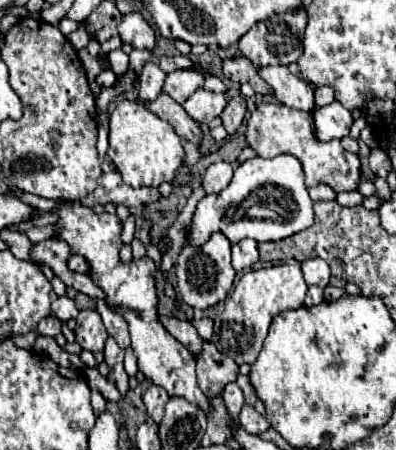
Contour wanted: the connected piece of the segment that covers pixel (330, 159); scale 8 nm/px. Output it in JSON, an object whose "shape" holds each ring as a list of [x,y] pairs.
{"shape":[[[274,102],[260,104],[248,122],[246,136],[248,136],[248,144],[262,158],[274,158],[280,154],[296,156],[304,166],[308,188],[318,186],[318,184],[328,184],[334,192],[350,192],[350,190],[358,190],[358,186],[360,186],[360,158],[358,158],[358,154],[346,152],[340,146],[340,140],[320,142],[314,136],[314,118],[310,112],[294,110],[284,104],[274,104]]]}

